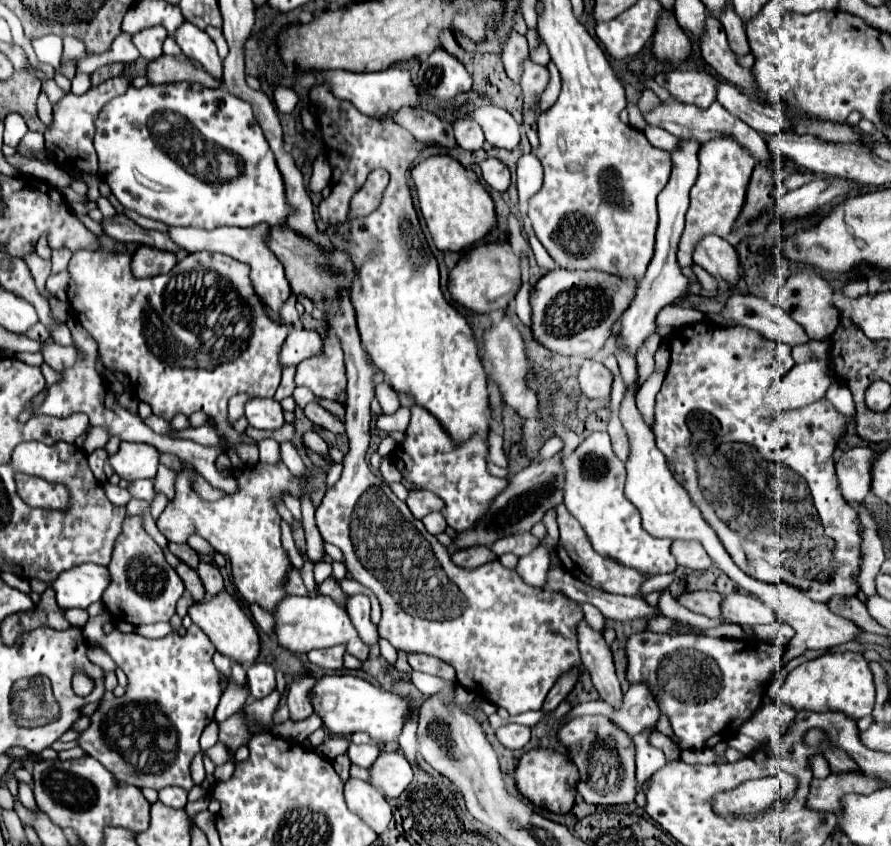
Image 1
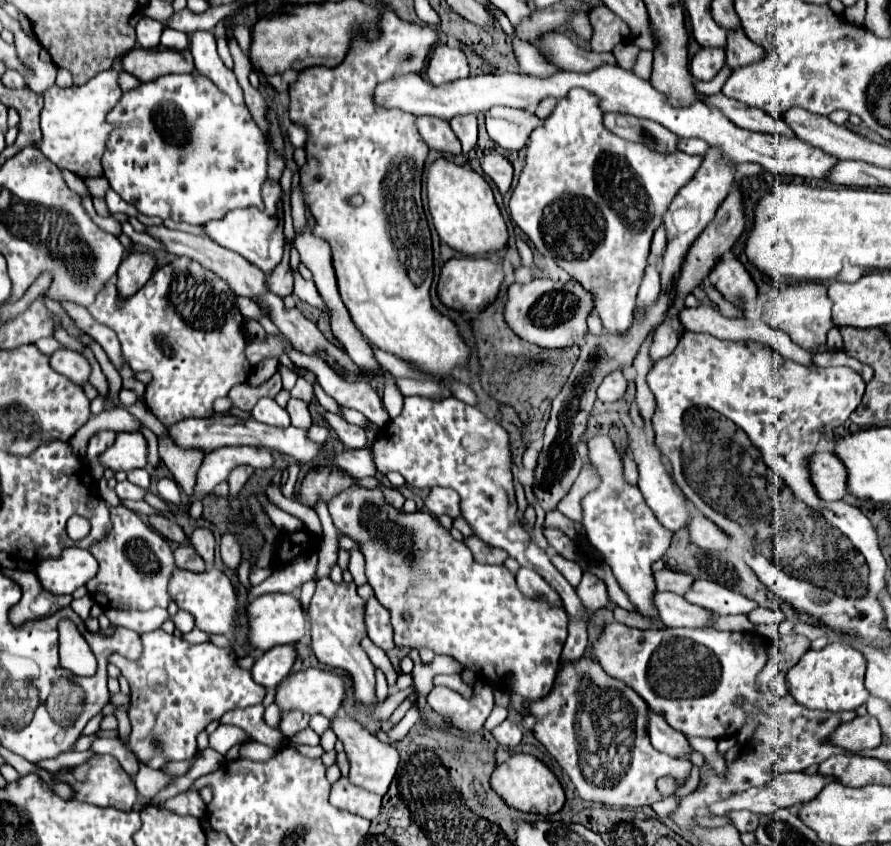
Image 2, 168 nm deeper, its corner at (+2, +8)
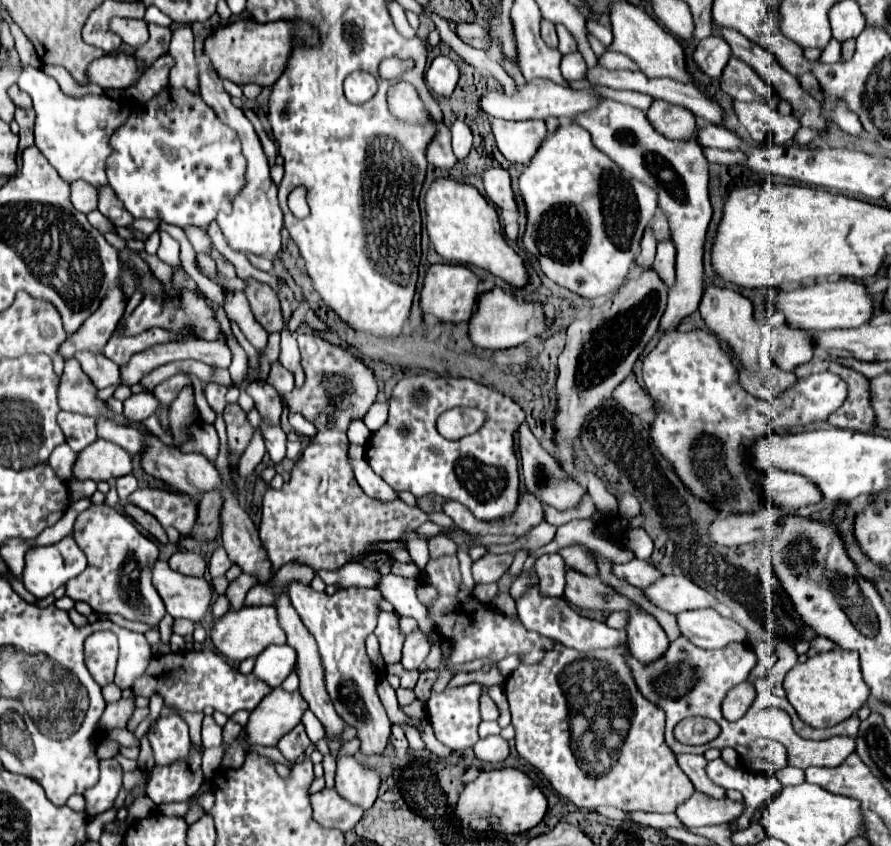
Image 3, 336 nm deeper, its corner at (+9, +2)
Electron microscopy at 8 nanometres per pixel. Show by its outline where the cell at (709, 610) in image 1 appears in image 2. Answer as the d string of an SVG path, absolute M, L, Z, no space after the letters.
M665 568L655 574L655 582L657 582L657 590L667 590L667 592L685 596L685 592L693 586L695 578L691 574L677 574Z

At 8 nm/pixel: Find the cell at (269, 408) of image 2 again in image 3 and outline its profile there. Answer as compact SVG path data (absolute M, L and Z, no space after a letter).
M262 422L262 434L266 440L266 450L274 464L280 464L286 458L286 434L278 426L268 426Z

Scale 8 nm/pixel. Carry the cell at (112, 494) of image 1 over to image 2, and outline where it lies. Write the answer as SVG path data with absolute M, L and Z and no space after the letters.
M127 480L125 482L117 482L115 492L117 492L117 496L121 500L143 500L143 496L145 496L145 490L141 490L139 486L129 484Z

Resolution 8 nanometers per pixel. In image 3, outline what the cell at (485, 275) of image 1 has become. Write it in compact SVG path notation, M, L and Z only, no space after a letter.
M434 264L428 268L424 286L420 292L420 308L424 314L432 314L442 322L468 322L478 300L478 276L458 264Z

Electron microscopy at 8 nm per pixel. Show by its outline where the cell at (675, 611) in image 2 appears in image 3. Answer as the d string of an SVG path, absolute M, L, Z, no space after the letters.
M714 608L690 610L676 616L680 632L700 648L724 648L726 644L748 644L748 632L732 618L720 616Z

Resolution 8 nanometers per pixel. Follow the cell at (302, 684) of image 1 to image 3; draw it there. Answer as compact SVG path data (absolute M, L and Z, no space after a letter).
M298 724L296 728L292 728L288 734L284 734L278 742L278 748L282 752L282 756L288 760L288 762L294 762L296 758L300 758L304 754L304 750L310 746L312 742L308 740L306 732L304 732L304 726Z

